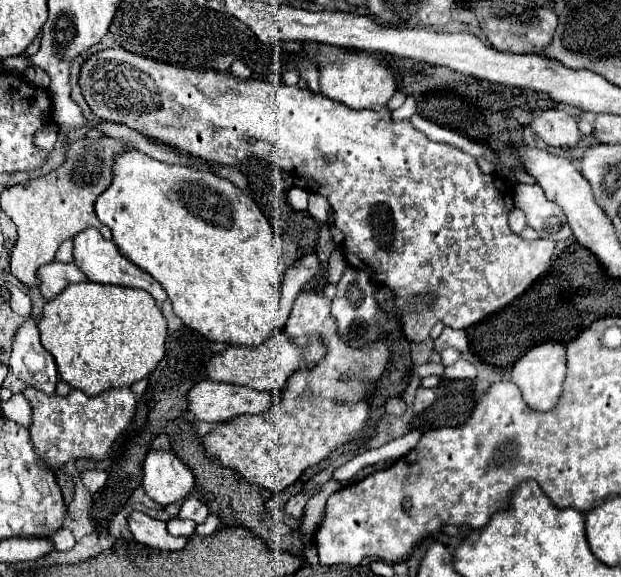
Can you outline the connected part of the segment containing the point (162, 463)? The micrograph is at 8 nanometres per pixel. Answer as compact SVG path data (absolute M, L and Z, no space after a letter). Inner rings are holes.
M172 449L148 453L144 461L142 485L158 505L170 505L184 499L194 489L194 481L192 471L188 471L188 467L176 459Z

